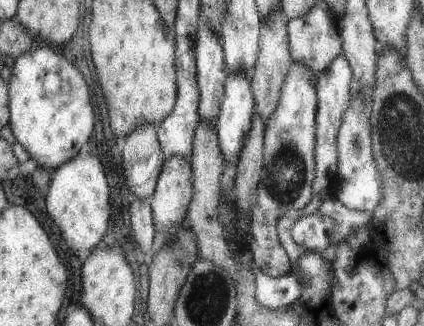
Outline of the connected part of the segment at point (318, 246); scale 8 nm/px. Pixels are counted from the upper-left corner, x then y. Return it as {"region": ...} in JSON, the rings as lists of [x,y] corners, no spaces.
{"region":[[[311,214],[297,218],[292,237],[306,252],[320,252],[328,246],[328,235],[333,234],[333,220],[326,215]]]}

